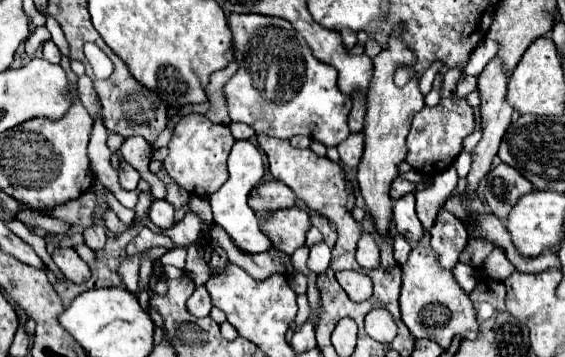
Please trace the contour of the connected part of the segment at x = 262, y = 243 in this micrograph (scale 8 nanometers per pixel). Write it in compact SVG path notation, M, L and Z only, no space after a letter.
M237 140L233 150L231 150L231 156L229 156L229 180L221 186L219 192L209 196L209 204L211 204L211 210L213 210L213 222L223 226L227 230L227 234L231 234L233 242L243 252L249 252L249 254L267 252L267 250L273 248L271 240L259 230L257 216L247 204L249 192L261 182L263 172L265 172L263 170L263 156L261 156L259 148L251 140Z

